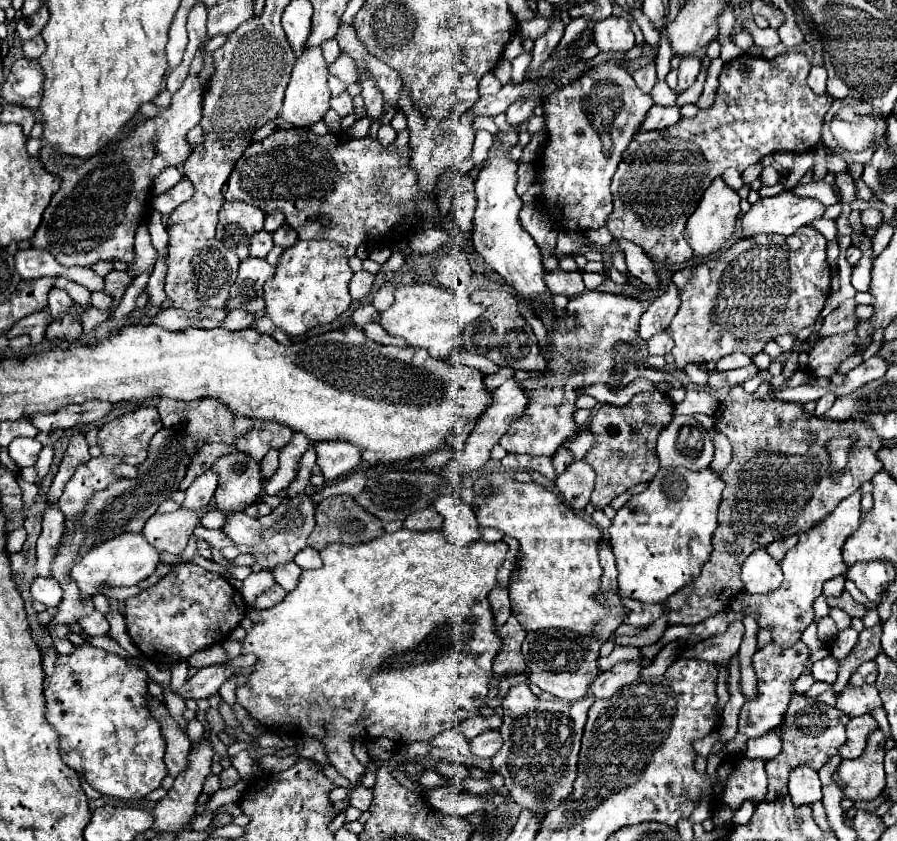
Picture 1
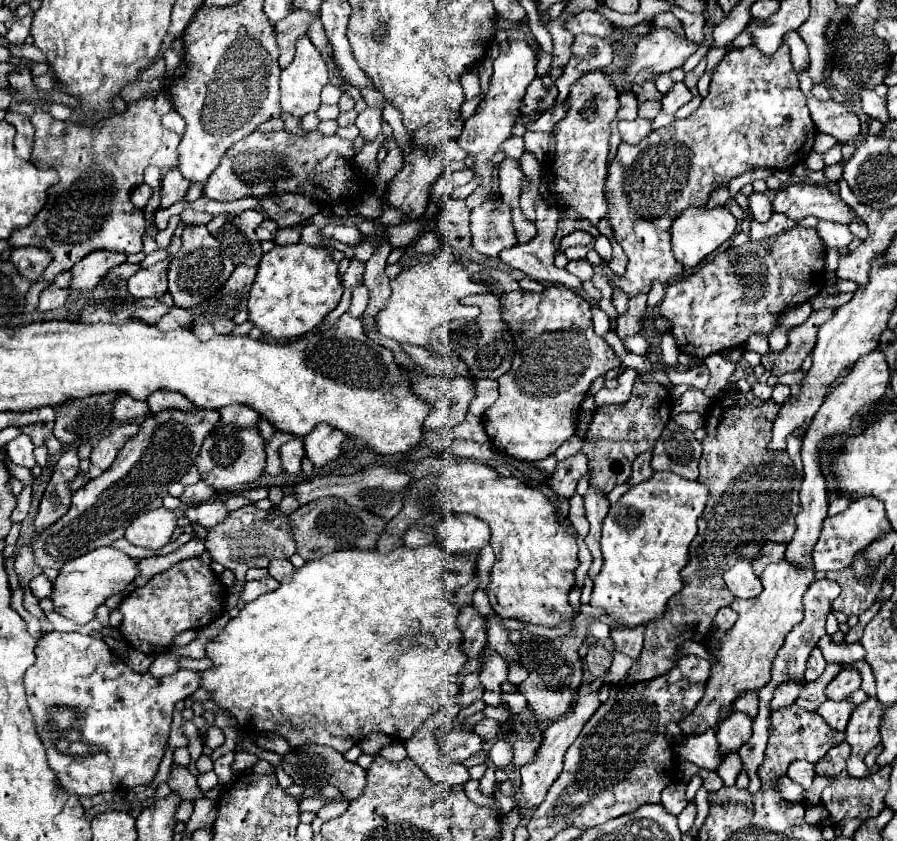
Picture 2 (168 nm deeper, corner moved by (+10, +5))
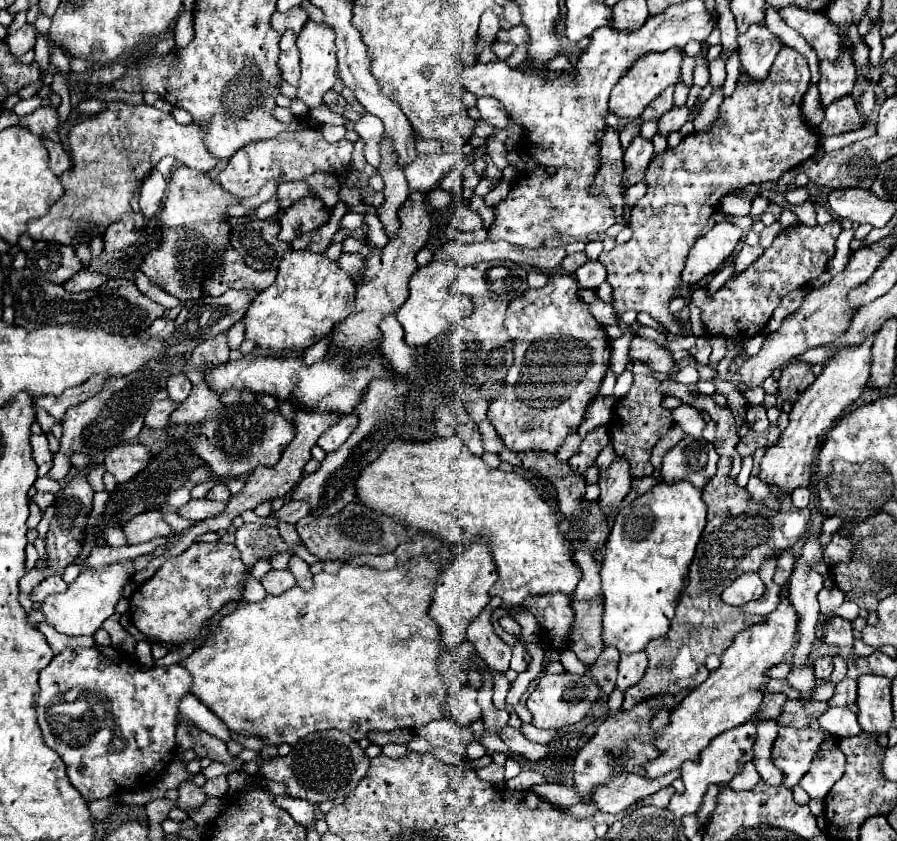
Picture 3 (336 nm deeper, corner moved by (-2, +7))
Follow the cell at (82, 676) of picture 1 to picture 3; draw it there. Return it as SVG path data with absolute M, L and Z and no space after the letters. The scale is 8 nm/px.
M90 646L90 648L64 648L60 654L56 654L52 658L52 662L40 672L40 698L38 698L38 724L42 728L42 736L44 742L56 750L60 754L60 758L64 760L66 768L68 768L68 778L72 782L72 786L88 800L100 800L100 798L108 798L110 794L118 792L118 790L128 790L128 788L146 788L150 786L164 770L166 766L172 762L174 758L174 748L176 748L176 726L178 726L178 704L180 700L190 694L190 686L192 686L192 674L188 674L188 670L180 664L174 666L164 666L164 668L150 668L150 670L136 670L136 664L128 658L122 658L112 646Z

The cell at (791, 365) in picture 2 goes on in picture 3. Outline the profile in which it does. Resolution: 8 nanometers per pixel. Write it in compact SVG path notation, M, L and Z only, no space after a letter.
M794 362L794 364L788 364L782 368L782 376L780 376L778 384L780 384L780 392L786 394L786 400L794 402L796 394L814 382L814 374L810 368L812 368L812 364L808 364L808 362Z

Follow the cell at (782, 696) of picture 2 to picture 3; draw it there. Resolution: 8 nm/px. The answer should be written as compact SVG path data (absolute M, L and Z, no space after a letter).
M774 692L774 694L764 694L764 702L760 704L760 718L778 718L784 704L788 702L788 696L782 692Z

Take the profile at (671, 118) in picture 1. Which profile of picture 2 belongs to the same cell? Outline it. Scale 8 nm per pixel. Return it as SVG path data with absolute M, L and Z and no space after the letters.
M636 118L632 122L622 120L622 122L618 122L618 128L620 128L622 142L636 146L636 144L640 144L642 138L646 138L650 134L650 120L644 120L644 118Z

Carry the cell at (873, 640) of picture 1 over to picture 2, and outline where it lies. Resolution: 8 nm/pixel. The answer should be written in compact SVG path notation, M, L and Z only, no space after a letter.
M828 664L826 666L826 670L824 670L824 674L818 678L818 680L814 680L814 682L806 682L806 686L802 688L802 692L800 692L800 696L796 698L796 704L800 706L800 708L806 708L806 710L816 710L824 700L826 700L826 696L824 696L824 690L826 690L826 686L834 680L834 676L840 672L840 664Z

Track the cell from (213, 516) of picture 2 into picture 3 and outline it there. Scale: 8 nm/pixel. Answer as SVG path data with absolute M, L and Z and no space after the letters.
M202 498L202 500L190 500L186 506L182 506L182 508L178 510L178 514L180 514L182 518L200 522L200 520L218 516L224 508L226 508L224 502L212 502L212 500L208 500L208 498Z

